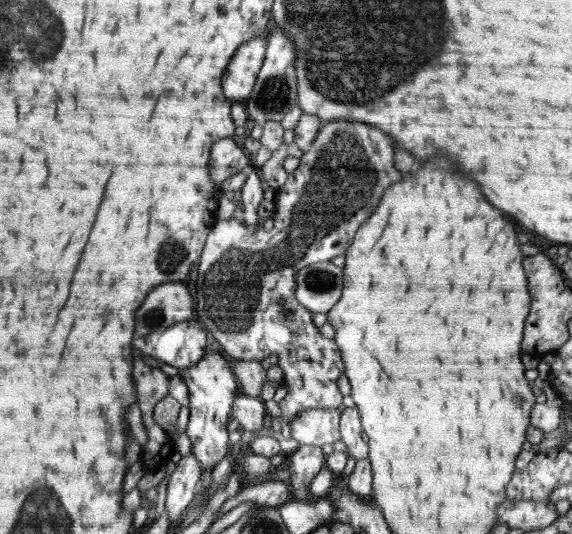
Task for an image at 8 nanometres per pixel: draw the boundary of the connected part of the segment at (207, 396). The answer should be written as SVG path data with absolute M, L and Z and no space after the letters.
M215 351L206 353L194 366L179 369L179 375L187 386L188 408L190 410L189 422L185 433L192 443L192 452L201 462L202 477L200 484L203 486L201 492L196 497L195 504L205 505L209 497L207 488L212 486L212 476L210 470L219 460L222 460L228 452L230 442L228 441L227 424L231 416L234 397L236 396L236 376L230 367L231 361Z

